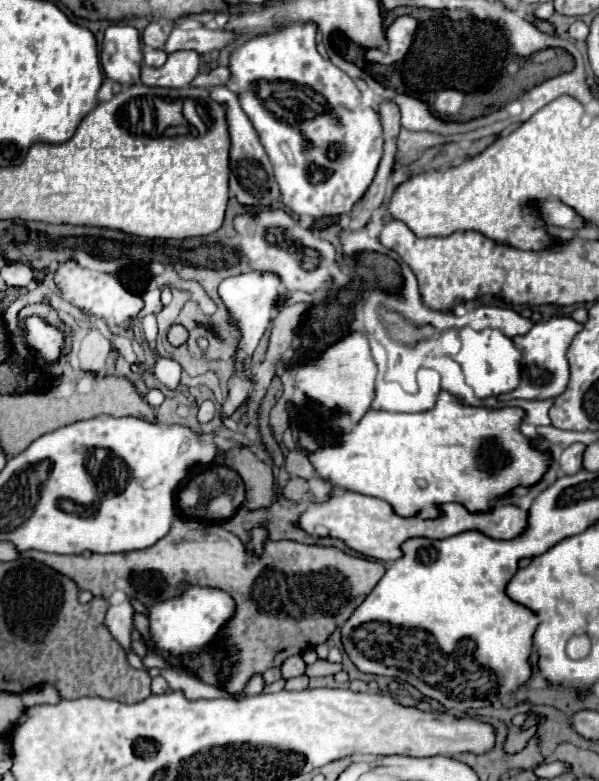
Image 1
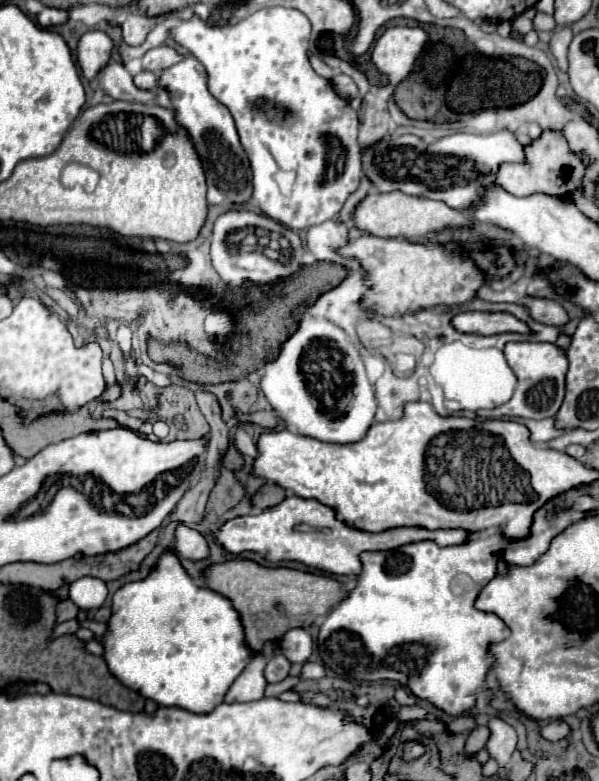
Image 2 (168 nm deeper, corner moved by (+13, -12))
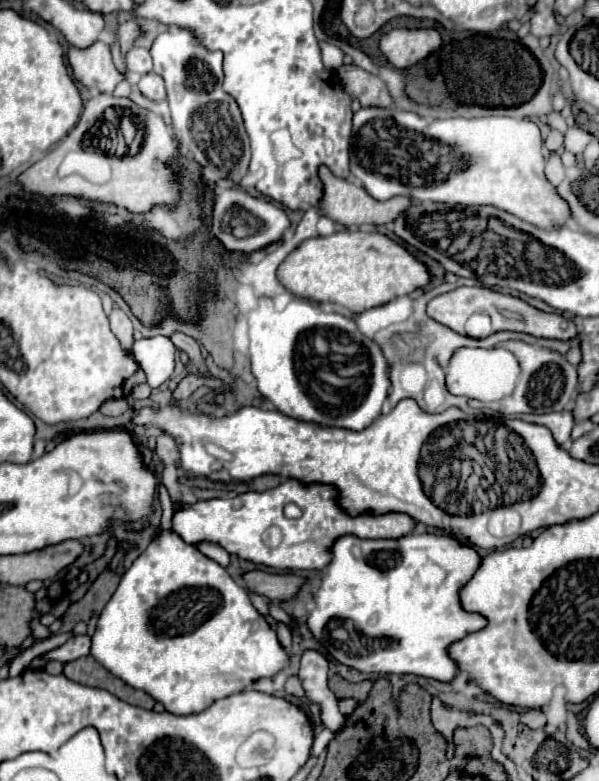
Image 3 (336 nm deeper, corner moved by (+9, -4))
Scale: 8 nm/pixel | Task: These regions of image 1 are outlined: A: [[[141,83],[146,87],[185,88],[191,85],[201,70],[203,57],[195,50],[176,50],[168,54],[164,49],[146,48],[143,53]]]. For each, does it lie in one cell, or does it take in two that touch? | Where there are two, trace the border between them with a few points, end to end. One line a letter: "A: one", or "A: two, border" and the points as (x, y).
A: two, border (168, 54), (165, 61), (157, 67), (144, 64)

